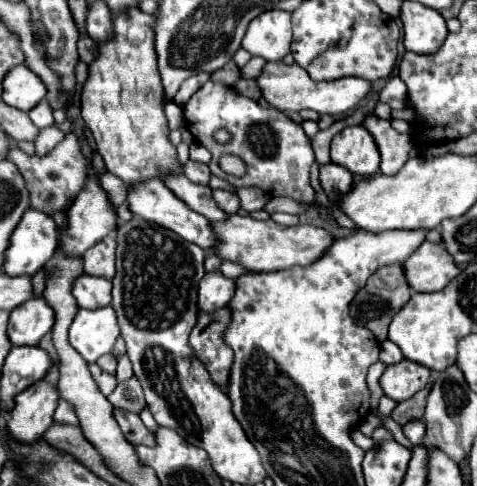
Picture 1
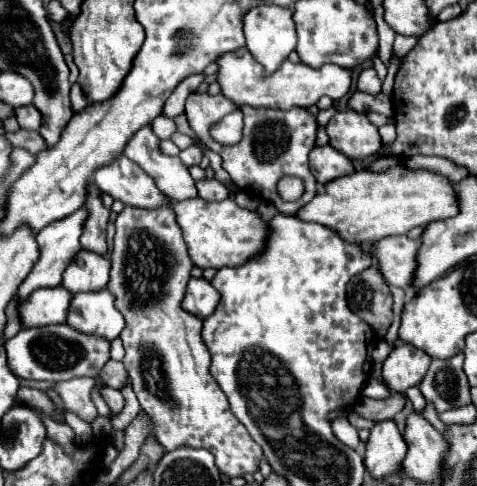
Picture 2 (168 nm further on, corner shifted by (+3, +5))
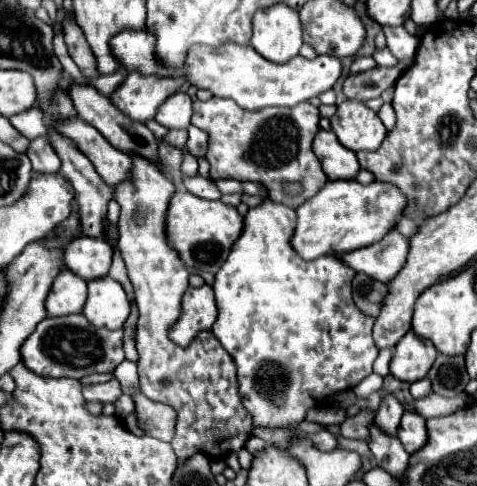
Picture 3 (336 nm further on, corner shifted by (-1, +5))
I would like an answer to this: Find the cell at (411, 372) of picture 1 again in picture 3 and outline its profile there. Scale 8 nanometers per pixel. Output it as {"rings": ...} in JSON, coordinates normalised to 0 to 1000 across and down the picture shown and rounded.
{"rings":[[[855,681],[855,689],[847,689],[847,698],[826,714],[818,767],[839,784],[868,788],[893,776],[914,730],[918,722],[897,706],[897,698],[881,698],[868,681]]]}

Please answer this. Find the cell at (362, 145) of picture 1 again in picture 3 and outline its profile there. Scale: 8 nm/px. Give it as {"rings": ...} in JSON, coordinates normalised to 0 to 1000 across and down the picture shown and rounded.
{"rings":[[[721,208],[696,237],[696,270],[734,311],[788,311],[809,282],[792,237],[759,208]]]}

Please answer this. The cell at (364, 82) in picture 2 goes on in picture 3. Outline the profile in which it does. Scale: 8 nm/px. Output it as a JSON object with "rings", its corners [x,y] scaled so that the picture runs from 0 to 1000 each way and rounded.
{"rings":[[[746,117],[746,121],[738,121],[734,146],[738,146],[738,150],[759,150],[759,146],[780,142],[780,138],[788,138],[788,130],[784,130],[780,117]]]}

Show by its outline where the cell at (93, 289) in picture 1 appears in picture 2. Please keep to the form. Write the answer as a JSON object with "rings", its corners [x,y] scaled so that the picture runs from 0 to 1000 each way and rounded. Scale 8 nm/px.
{"rings":[[[168,516],[134,558],[130,586],[151,607],[214,599],[226,582],[226,566],[231,566],[231,537],[222,529],[189,516]]]}

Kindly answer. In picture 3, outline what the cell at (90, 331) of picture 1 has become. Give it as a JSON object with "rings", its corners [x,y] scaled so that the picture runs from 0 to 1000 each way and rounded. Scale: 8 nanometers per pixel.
{"rings":[[[218,566],[218,574],[193,574],[184,582],[184,619],[172,644],[201,673],[256,677],[273,648],[273,623],[256,586],[231,566]]]}

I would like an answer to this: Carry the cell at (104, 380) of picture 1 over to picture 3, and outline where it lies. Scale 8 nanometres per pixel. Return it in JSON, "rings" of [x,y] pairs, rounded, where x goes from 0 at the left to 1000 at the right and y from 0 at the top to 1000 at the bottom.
{"rings":[[[256,811],[252,823],[243,825],[243,854],[252,858],[252,862],[260,862],[260,858],[268,858],[273,850],[281,848],[283,835],[281,827],[273,813]]]}

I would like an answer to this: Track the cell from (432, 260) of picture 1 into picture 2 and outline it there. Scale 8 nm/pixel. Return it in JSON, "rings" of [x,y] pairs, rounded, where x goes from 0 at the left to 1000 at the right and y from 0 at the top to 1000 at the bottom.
{"rings":[[[851,484],[839,488],[813,488],[797,492],[780,516],[780,525],[792,533],[797,562],[818,586],[830,586],[839,595],[860,595],[868,578],[868,558],[876,549],[876,512],[881,492],[860,492]]]}

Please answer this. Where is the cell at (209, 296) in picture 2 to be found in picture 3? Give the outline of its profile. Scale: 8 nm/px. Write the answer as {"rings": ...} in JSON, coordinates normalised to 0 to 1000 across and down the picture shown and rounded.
{"rings":[[[423,586],[415,595],[394,595],[382,611],[382,636],[373,660],[356,673],[352,693],[377,710],[394,714],[394,706],[419,685],[440,681],[444,665],[457,652],[457,632],[449,619],[449,599],[440,586]]]}

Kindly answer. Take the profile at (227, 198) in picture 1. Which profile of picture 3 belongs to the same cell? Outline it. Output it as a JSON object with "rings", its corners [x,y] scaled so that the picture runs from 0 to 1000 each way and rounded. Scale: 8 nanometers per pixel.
{"rings":[[[423,360],[386,364],[386,385],[390,385],[403,401],[411,401],[411,405],[423,405],[423,409],[461,409],[457,385],[453,385],[440,368],[432,368],[432,364],[423,364]]]}

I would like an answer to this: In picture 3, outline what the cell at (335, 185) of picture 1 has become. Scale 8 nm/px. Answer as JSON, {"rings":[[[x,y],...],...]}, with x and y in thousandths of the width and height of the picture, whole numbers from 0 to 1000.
{"rings":[[[671,265],[658,282],[654,307],[675,335],[688,368],[742,368],[755,352],[742,311],[730,311],[696,270]]]}

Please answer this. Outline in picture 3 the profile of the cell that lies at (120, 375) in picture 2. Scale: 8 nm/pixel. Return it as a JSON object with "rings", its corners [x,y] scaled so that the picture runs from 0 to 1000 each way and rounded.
{"rings":[[[281,813],[281,829],[285,829],[289,870],[310,895],[340,907],[356,907],[365,899],[369,850],[352,833],[327,829],[306,813]]]}

